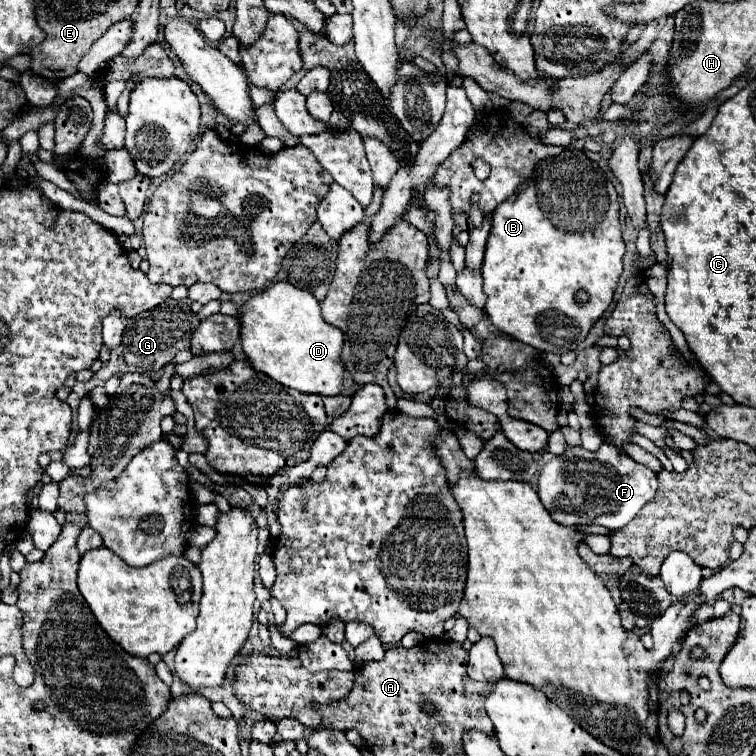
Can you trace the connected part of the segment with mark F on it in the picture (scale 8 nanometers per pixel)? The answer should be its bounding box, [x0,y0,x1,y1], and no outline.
[538,442,656,530]

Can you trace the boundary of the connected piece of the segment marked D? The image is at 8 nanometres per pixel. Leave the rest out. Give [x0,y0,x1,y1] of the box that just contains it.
[240,282,344,396]

